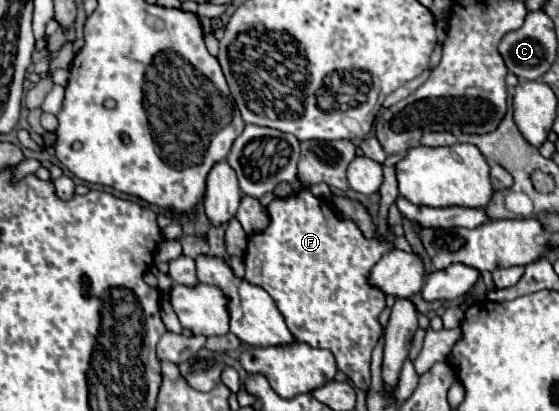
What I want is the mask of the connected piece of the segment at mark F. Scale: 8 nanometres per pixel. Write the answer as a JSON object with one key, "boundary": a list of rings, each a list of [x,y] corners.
{"boundary":[[[302,188],[302,190],[298,190],[298,192],[294,192],[292,196],[286,196],[286,198],[274,198],[274,200],[268,204],[266,210],[268,210],[268,216],[270,216],[268,228],[266,228],[264,232],[252,234],[252,236],[248,238],[248,248],[246,248],[246,256],[244,256],[246,280],[248,280],[250,284],[262,286],[262,288],[272,296],[276,308],[278,308],[280,314],[284,316],[284,322],[286,322],[288,330],[292,332],[292,336],[294,336],[296,340],[304,340],[304,342],[308,342],[308,344],[314,346],[314,348],[328,348],[328,350],[334,354],[334,358],[336,358],[338,370],[342,370],[342,372],[352,380],[352,384],[354,384],[356,388],[368,390],[368,386],[370,386],[370,356],[372,356],[372,350],[374,350],[374,346],[376,346],[376,342],[378,342],[378,338],[380,338],[380,334],[382,334],[382,326],[380,326],[380,322],[378,322],[378,314],[380,314],[380,312],[384,310],[384,306],[386,306],[386,304],[384,304],[384,294],[380,292],[380,288],[372,286],[372,284],[368,282],[368,278],[370,278],[372,266],[374,266],[386,252],[390,252],[390,250],[394,248],[394,244],[392,244],[390,240],[386,240],[386,238],[366,238],[366,236],[360,232],[360,228],[354,224],[354,220],[342,218],[326,200],[314,196],[314,194],[310,192],[310,188]]]}

